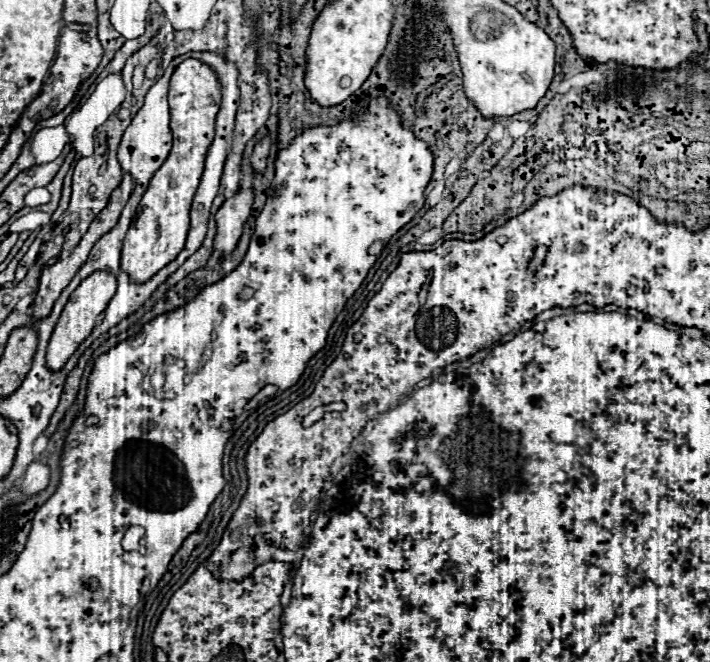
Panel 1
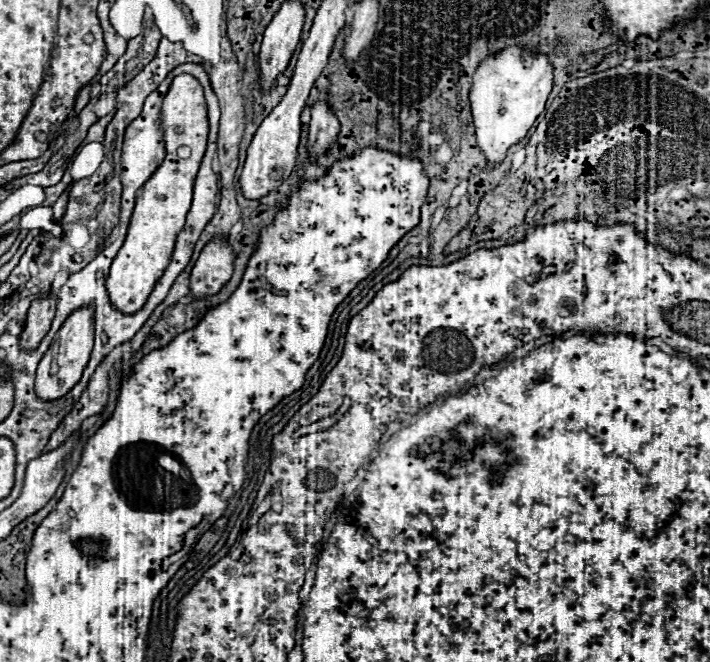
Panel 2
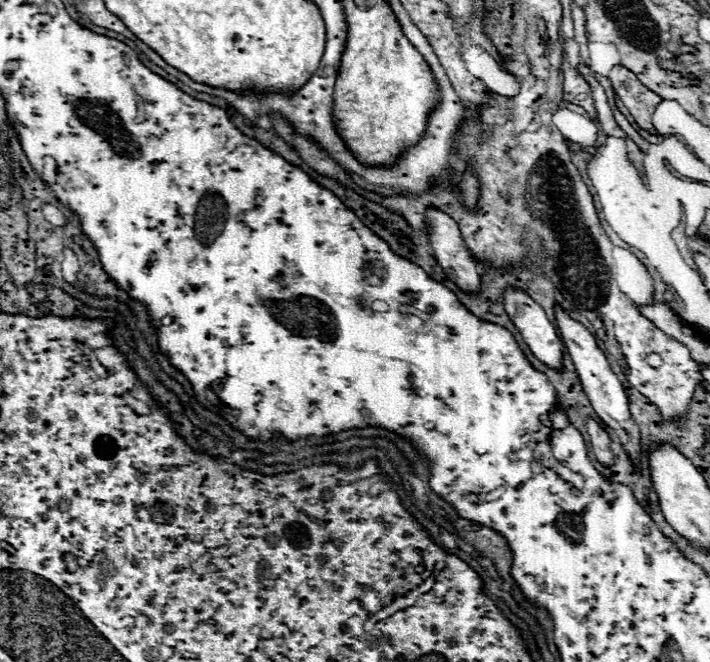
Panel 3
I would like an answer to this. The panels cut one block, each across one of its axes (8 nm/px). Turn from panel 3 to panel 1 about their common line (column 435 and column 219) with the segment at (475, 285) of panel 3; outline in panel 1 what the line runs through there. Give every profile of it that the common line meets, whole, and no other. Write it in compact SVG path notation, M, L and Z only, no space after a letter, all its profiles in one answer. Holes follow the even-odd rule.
M254 188L238 190L216 212L218 232L216 232L216 238L214 238L214 250L220 256L230 254L236 248L240 234L242 234L242 226L244 226L246 218L250 216L252 202L254 202Z

